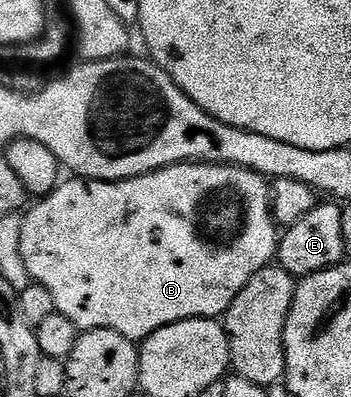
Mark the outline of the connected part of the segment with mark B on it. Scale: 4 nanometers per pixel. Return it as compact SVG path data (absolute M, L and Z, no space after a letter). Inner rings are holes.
M187 162L173 164L143 176L133 176L131 180L66 179L63 179L49 196L41 197L35 203L38 205L34 209L31 207L22 216L20 254L24 258L24 266L28 266L31 281L44 286L44 290L48 290L48 294L52 294L54 311L64 314L64 318L68 318L68 322L75 324L82 332L103 328L112 330L129 340L141 342L152 334L156 334L156 330L160 330L164 326L172 326L176 322L225 317L236 294L240 294L240 290L244 290L244 286L248 286L248 282L252 282L252 278L257 272L271 267L272 261L278 255L280 229L274 220L274 211L270 205L271 185L268 183L267 177L256 174L247 168L237 168L234 164Z

